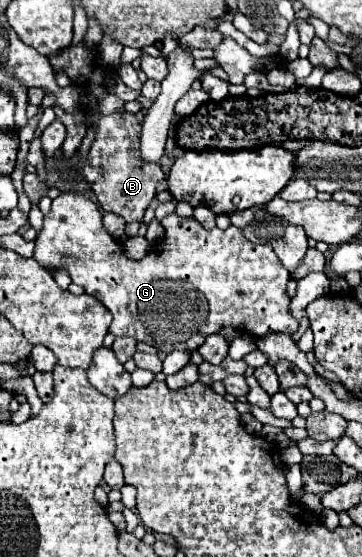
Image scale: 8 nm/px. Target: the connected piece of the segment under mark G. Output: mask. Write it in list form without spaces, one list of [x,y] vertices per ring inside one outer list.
[[[62,192],[58,198],[52,200],[52,208],[50,212],[44,216],[44,228],[42,232],[38,234],[36,238],[36,250],[34,250],[34,260],[44,266],[44,268],[62,268],[62,270],[68,270],[70,276],[72,276],[72,282],[74,284],[80,284],[86,288],[86,294],[90,296],[96,296],[98,300],[102,300],[102,304],[112,312],[114,320],[112,320],[112,326],[110,326],[110,332],[114,336],[134,336],[138,342],[146,342],[166,354],[170,354],[172,350],[196,350],[200,348],[200,344],[206,340],[206,336],[210,334],[218,334],[222,326],[232,326],[236,328],[238,332],[244,332],[244,334],[254,334],[254,336],[266,336],[270,332],[284,332],[288,336],[292,336],[296,330],[298,330],[298,320],[294,316],[290,316],[288,312],[288,304],[290,304],[290,298],[286,296],[286,284],[290,280],[290,272],[286,272],[286,268],[282,268],[282,262],[278,260],[278,256],[274,256],[274,250],[268,246],[268,244],[252,244],[250,240],[246,240],[240,232],[240,228],[236,226],[228,226],[226,230],[220,230],[220,228],[212,228],[212,230],[206,230],[202,228],[202,224],[198,224],[198,220],[194,218],[182,218],[174,214],[166,215],[162,221],[165,234],[163,240],[155,245],[154,250],[150,250],[146,254],[146,258],[142,260],[130,260],[124,256],[122,252],[122,246],[106,232],[106,228],[102,226],[102,214],[98,210],[98,206],[88,200],[86,196],[82,194],[76,194],[76,192]]]

